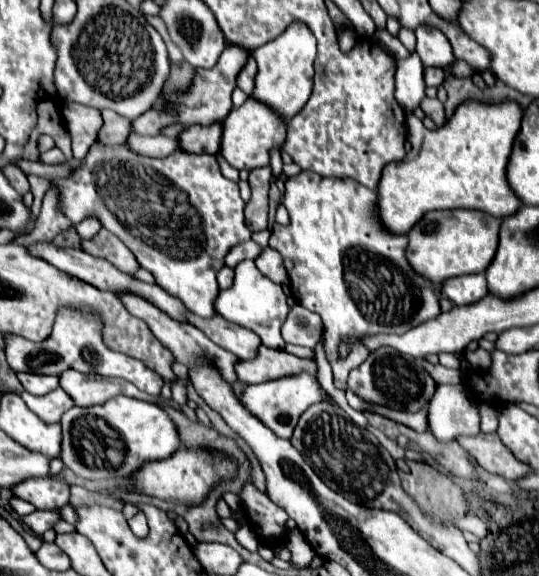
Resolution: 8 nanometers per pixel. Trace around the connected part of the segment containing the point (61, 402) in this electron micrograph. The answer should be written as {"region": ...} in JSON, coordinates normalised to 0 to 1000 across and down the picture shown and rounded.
{"region":[[[113,670],[80,688],[61,688],[54,681],[39,681],[39,691],[54,705],[54,712],[61,712],[87,736],[109,733],[113,722],[135,705],[135,691],[121,677],[113,677]]]}

